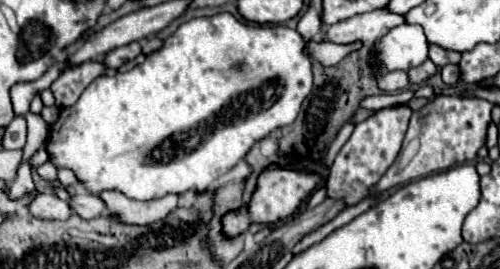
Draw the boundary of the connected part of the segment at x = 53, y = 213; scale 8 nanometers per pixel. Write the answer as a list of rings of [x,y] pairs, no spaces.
[[[37,193],[27,209],[37,219],[67,219],[71,215],[71,207],[53,193]]]

